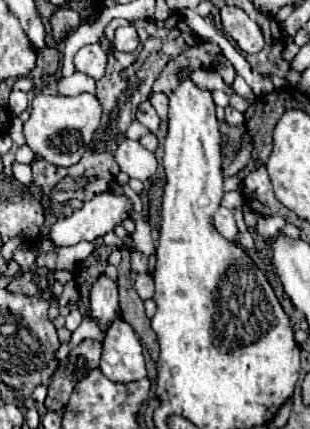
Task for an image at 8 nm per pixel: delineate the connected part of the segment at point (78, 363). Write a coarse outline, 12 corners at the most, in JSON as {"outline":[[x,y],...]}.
{"outline":[[84,339],[48,385],[48,411],[62,413],[78,379],[98,367],[102,343]]}

